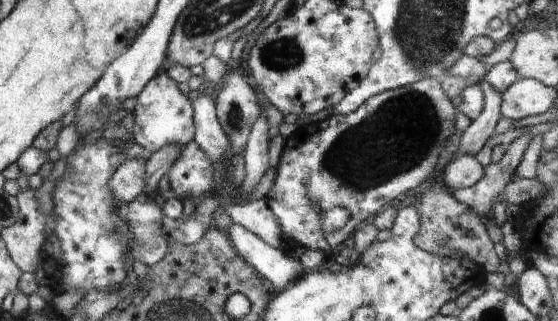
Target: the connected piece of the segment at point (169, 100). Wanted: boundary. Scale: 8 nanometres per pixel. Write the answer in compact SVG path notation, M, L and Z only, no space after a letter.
M164 70L160 71L139 94L132 114L135 119L131 129L133 138L144 150L151 153L166 145L177 145L183 148L195 140L191 100L188 95L182 93L178 83L172 80Z

